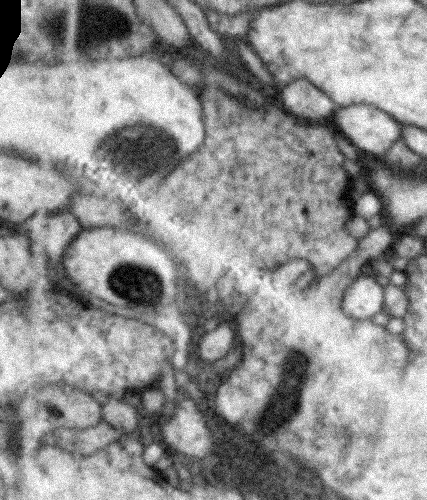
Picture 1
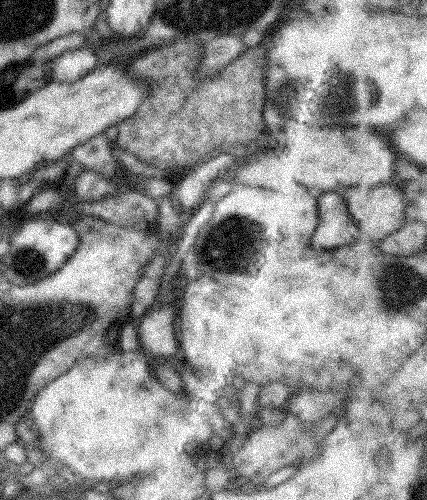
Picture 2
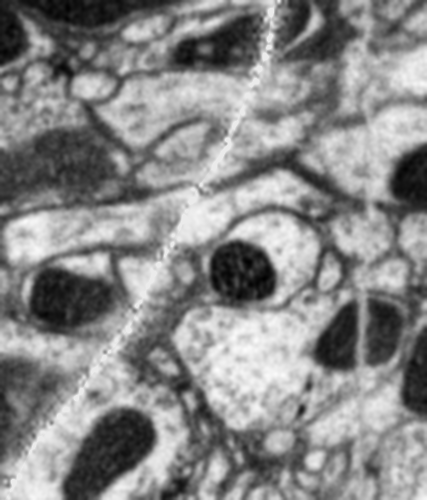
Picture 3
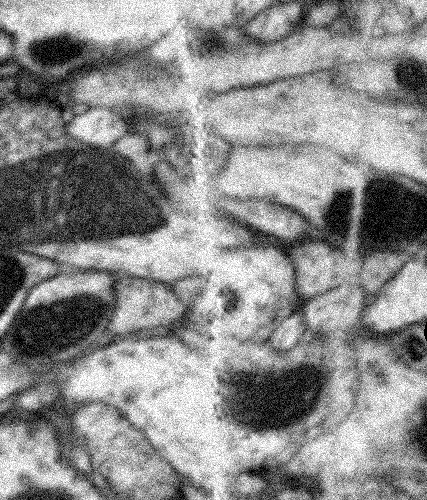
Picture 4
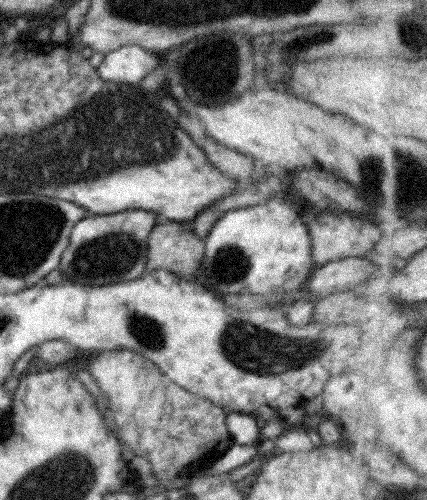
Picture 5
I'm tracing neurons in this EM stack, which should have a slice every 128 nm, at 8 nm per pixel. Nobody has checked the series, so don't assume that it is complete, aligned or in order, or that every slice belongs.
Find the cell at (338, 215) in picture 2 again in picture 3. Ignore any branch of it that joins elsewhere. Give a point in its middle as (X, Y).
(332, 272)

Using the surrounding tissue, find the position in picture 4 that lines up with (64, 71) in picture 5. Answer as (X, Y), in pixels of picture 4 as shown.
(35, 123)

